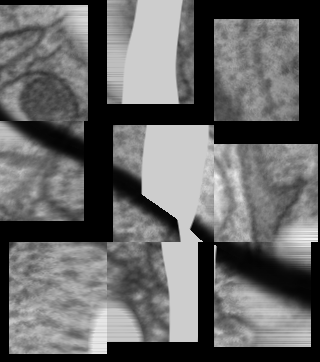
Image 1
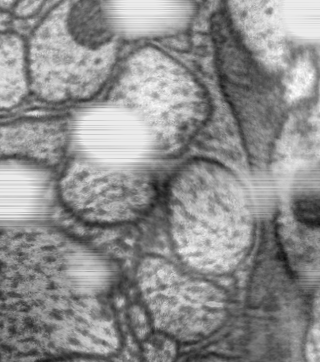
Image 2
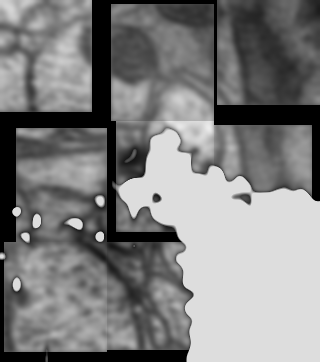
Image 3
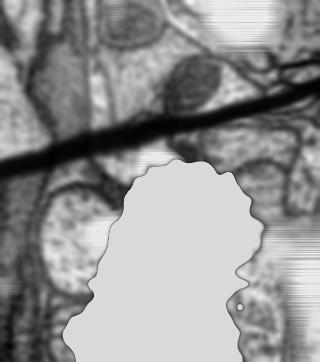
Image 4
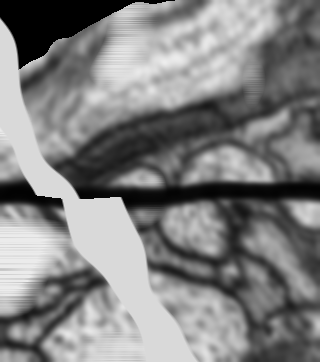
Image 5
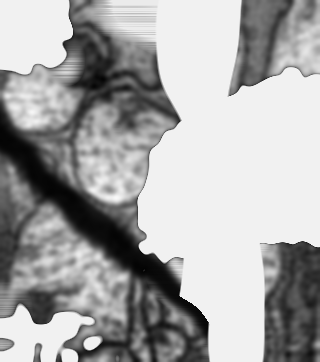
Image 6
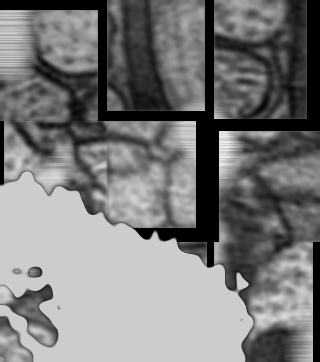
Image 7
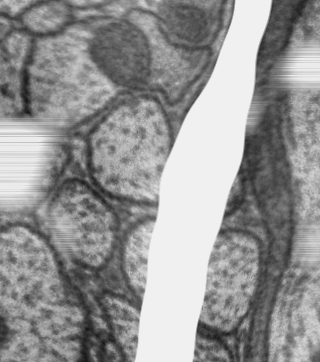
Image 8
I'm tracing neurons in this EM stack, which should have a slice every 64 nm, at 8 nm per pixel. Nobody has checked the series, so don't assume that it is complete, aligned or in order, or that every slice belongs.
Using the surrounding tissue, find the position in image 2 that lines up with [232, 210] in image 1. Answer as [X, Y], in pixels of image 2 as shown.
[210, 111]

